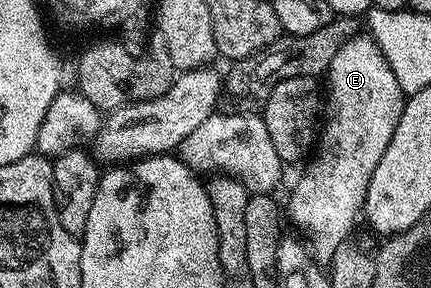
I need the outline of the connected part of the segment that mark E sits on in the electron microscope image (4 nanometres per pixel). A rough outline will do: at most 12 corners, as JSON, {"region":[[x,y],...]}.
{"region":[[370,35],[325,80],[285,209],[327,267],[360,220],[405,94]]}

